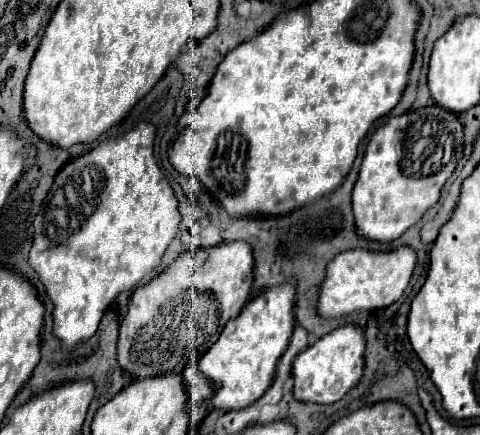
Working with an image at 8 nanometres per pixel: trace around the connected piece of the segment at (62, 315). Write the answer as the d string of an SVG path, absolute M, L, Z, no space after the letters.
M143 123L143 125L133 127L129 133L121 135L121 137L107 139L107 141L99 143L91 153L69 161L57 173L55 183L49 189L49 195L45 197L45 201L41 205L41 211L35 217L35 237L33 237L33 247L29 251L29 265L37 271L39 281L45 285L45 291L47 291L49 299L55 305L55 309L53 309L53 335L61 341L61 349L63 351L73 351L77 345L81 345L81 343L85 343L85 341L89 341L93 337L93 333L97 331L97 325L99 325L105 309L109 309L109 305L117 299L117 295L121 291L129 291L131 287L135 287L149 271L153 271L161 263L163 253L167 251L169 243L173 241L173 237L177 233L177 227L179 227L179 221L181 221L181 215L179 215L179 209L177 209L177 199L173 195L173 189L171 189L169 181L165 179L165 175L157 167L157 161L155 161L153 149L151 149L153 147L153 139L155 139L155 127Z

